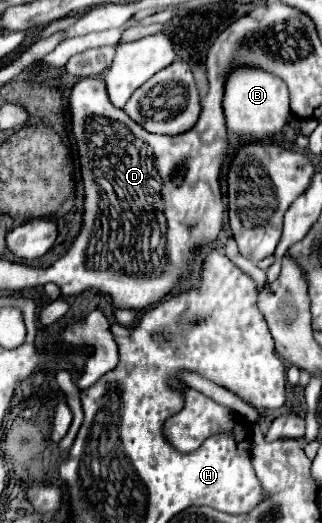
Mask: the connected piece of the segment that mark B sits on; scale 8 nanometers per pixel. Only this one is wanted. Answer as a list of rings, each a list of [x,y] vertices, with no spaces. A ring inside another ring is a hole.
[[[232,68],[232,72],[228,72],[228,80],[224,86],[222,108],[226,116],[226,126],[234,136],[238,136],[240,140],[264,140],[266,136],[280,132],[288,120],[288,88],[278,76],[272,76],[262,68]]]

